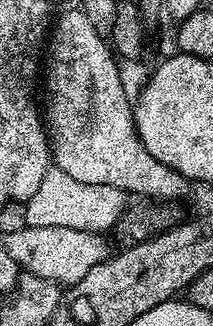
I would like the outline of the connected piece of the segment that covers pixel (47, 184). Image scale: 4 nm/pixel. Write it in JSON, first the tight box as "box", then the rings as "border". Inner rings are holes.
{"box":[26,165,128,233],"border":[[[50,165],[31,199],[26,203],[30,227],[74,227],[74,231],[104,233],[115,226],[128,205],[127,194],[105,184],[78,183],[66,171]]]}

